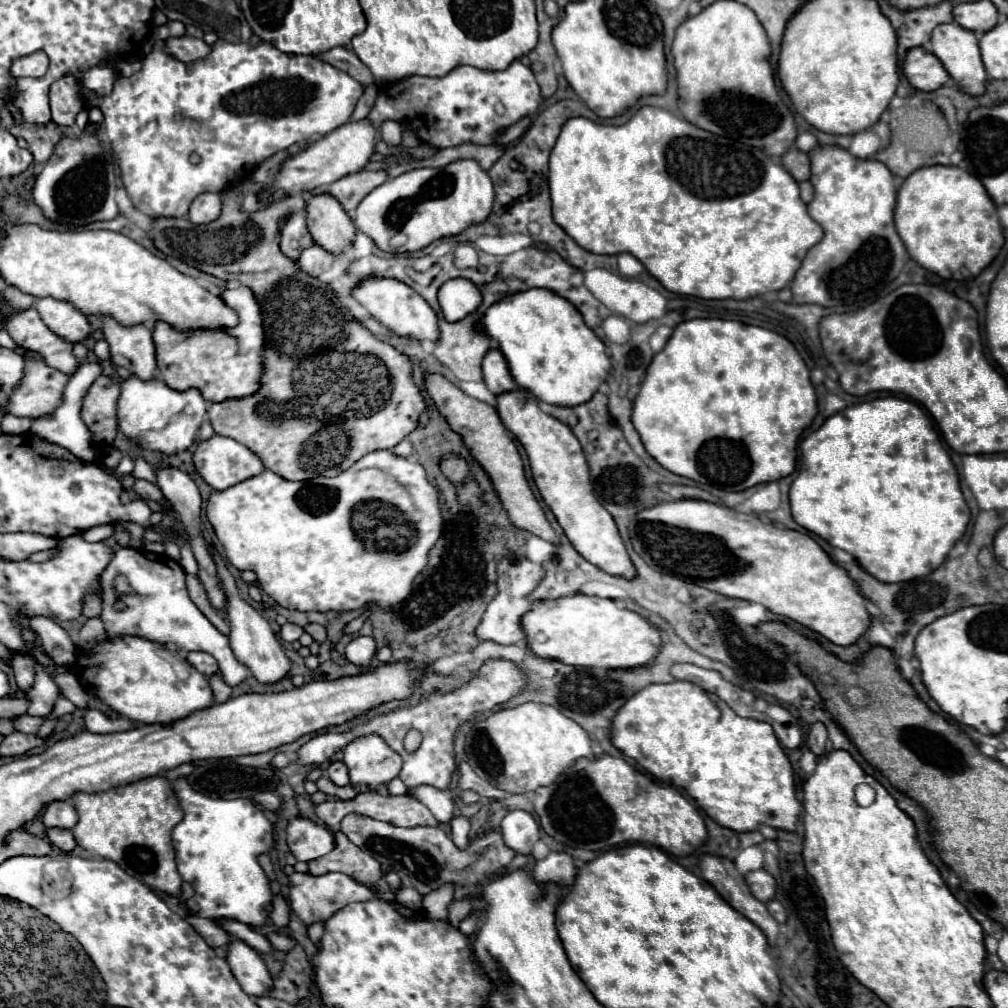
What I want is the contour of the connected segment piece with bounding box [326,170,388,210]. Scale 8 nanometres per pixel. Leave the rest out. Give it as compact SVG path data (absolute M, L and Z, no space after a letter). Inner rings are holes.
M360 170L356 174L348 174L332 182L330 186L326 186L326 192L336 196L344 210L354 210L368 192L372 192L386 180L388 180L386 170Z

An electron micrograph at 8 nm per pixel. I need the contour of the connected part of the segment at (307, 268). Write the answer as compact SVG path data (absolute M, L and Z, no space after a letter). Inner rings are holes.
M314 244L314 246L302 250L300 258L296 260L296 266L300 270L304 270L306 274L310 274L310 276L318 276L322 268L330 268L332 266L332 260L334 260L332 252L328 252L322 246Z

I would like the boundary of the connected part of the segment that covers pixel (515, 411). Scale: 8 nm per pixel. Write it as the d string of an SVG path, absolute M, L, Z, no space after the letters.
M524 390L502 392L502 396L496 396L496 408L504 426L524 446L530 458L534 482L544 502L554 512L558 524L564 528L566 536L574 544L574 548L588 562L596 564L604 572L614 576L634 578L636 570L628 558L628 552L618 534L614 518L594 498L592 484L590 484L590 470L582 454L582 446L578 438L574 436L574 432L566 424L556 420L554 416L548 416L546 412L542 412L538 406L538 400L534 396L528 396Z

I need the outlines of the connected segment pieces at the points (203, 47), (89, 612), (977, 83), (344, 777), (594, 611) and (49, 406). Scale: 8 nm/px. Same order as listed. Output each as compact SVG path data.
M182 36L182 38L168 38L166 40L166 50L174 54L182 62L198 62L210 54L210 46L192 36Z
M88 592L84 596L84 602L82 602L82 614L88 616L88 618L94 618L94 616L100 616L100 596L96 592Z
M956 22L938 24L932 32L932 52L942 60L948 74L964 92L972 96L984 92L988 76L974 32L958 26Z
M340 760L330 762L330 766L326 768L326 776L328 776L334 784L338 784L338 786L346 786L346 784L350 782L350 778L348 778L348 768L346 768L346 764L340 762Z
M574 594L556 600L542 600L536 602L530 612L524 614L522 626L528 634L528 646L534 654L550 660L558 660L562 664L574 666L590 666L590 668L638 668L652 662L662 646L662 632L650 620L640 616L634 610L618 608L616 600L604 600L598 596Z
M16 346L14 352L26 360L26 372L22 376L22 384L14 388L14 396L10 396L6 410L14 416L26 416L32 420L54 412L62 400L62 390L70 376L46 366L40 360L34 360L28 356L26 348Z

